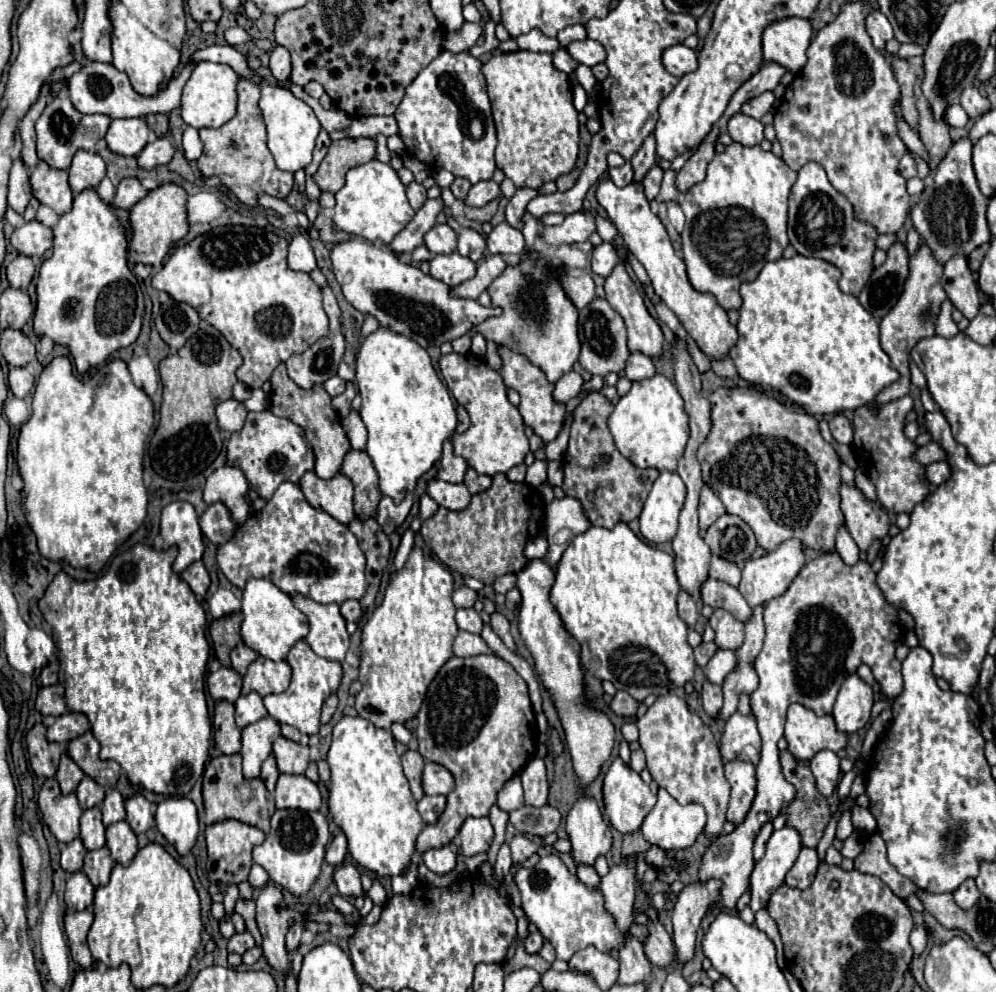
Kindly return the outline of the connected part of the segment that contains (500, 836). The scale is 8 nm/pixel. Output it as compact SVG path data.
M493 806L491 812L489 812L489 820L495 828L495 840L487 852L487 860L493 864L495 862L495 856L497 856L497 850L501 848L501 844L505 842L505 826L507 826L507 820L509 820L509 814L503 812L499 806Z

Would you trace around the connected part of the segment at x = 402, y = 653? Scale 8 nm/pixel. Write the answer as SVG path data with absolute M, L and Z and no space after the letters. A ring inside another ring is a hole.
M415 546L405 566L397 570L391 582L387 584L383 604L375 608L375 612L371 614L363 628L358 674L358 680L363 688L355 700L355 710L359 712L361 718L371 720L379 728L389 728L393 722L405 722L417 716L427 686L431 684L439 668L453 656L451 646L459 628L455 624L457 610L451 602L451 594L453 594L451 572L439 560L433 560L421 548Z

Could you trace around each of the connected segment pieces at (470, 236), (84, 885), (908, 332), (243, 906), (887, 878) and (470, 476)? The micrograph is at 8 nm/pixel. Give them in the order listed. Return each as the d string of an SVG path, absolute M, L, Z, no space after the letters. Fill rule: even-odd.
M463 228L461 234L459 234L459 244L457 244L457 252L461 256L467 256L471 258L473 262L481 260L483 258L483 252L485 252L485 238L475 232L473 228Z
M73 872L67 878L67 886L65 886L65 904L69 912L75 910L85 910L93 906L93 884L87 880L87 876L83 872Z
M921 244L919 250L909 256L909 276L905 280L903 294L899 296L897 304L889 310L889 314L879 324L881 348L889 354L891 364L901 374L901 378L897 382L893 382L889 388L885 388L877 396L875 402L891 402L909 392L909 384L911 384L909 352L921 338L929 338L935 334L935 320L937 320L943 300L947 298L947 294L943 292L943 286L941 286L941 274L943 274L943 264L939 264L939 260L935 260L935 254L931 252L931 248L927 248L927 244Z
M239 900L235 906L235 912L243 916L247 932L251 932L251 936L255 938L255 944L261 946L261 934L259 934L259 928L255 924L255 902L253 900Z
M873 834L867 838L867 842L863 844L863 852L855 858L855 868L863 874L873 874L873 876L881 878L899 898L907 898L909 894L917 892L917 886L911 880L907 880L905 876L901 876L889 864L885 844L879 834Z
M469 468L467 474L465 474L463 484L467 486L467 490L469 490L471 494L479 494L479 492L485 492L485 490L491 486L491 476L481 476L481 474L477 474L473 468Z

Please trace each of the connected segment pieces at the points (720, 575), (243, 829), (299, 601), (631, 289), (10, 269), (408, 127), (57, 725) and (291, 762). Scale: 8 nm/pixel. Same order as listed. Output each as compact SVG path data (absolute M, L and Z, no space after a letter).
M713 556L709 576L715 578L715 580L723 580L723 582L727 582L727 584L737 588L739 580L741 580L741 570L733 562L727 562L727 560L719 558L719 556Z
M223 820L223 822L207 826L205 836L207 836L207 852L209 852L209 858L207 858L209 880L221 882L221 884L245 882L253 866L251 850L265 840L265 834L251 824L243 824L239 820Z
M293 596L295 606L309 618L309 634L305 642L317 656L343 662L349 648L349 634L339 604L319 604L305 596Z
M623 262L613 270L613 274L605 280L605 292L607 292L607 302L623 316L625 324L627 324L627 332L629 332L629 350L631 352L643 352L647 356L659 356L661 348L663 348L663 332L659 328L659 324L651 318L651 314L645 308L645 300L643 294L639 290L637 284L633 284L633 280L629 278L629 274L625 272Z
M17 256L15 260L11 260L7 264L7 280L11 284L11 288L19 288L19 290L27 290L27 286L31 284L35 274L35 266L33 260L29 256Z
M443 50L427 68L419 72L419 76L407 86L405 96L395 112L399 122L401 138L413 156L427 164L431 170L445 168L453 176L467 178L471 184L481 180L489 180L495 172L495 146L497 146L497 132L495 122L491 116L491 104L487 96L485 76L481 74L481 60L473 58L469 52L449 52Z
M65 712L63 716L57 716L57 720L49 726L47 730L47 740L67 744L75 736L81 736L91 728L89 720L85 714L79 712Z
M281 736L273 742L273 754L277 758L279 772L283 774L303 774L307 764L311 762L309 746L301 746L299 742Z

